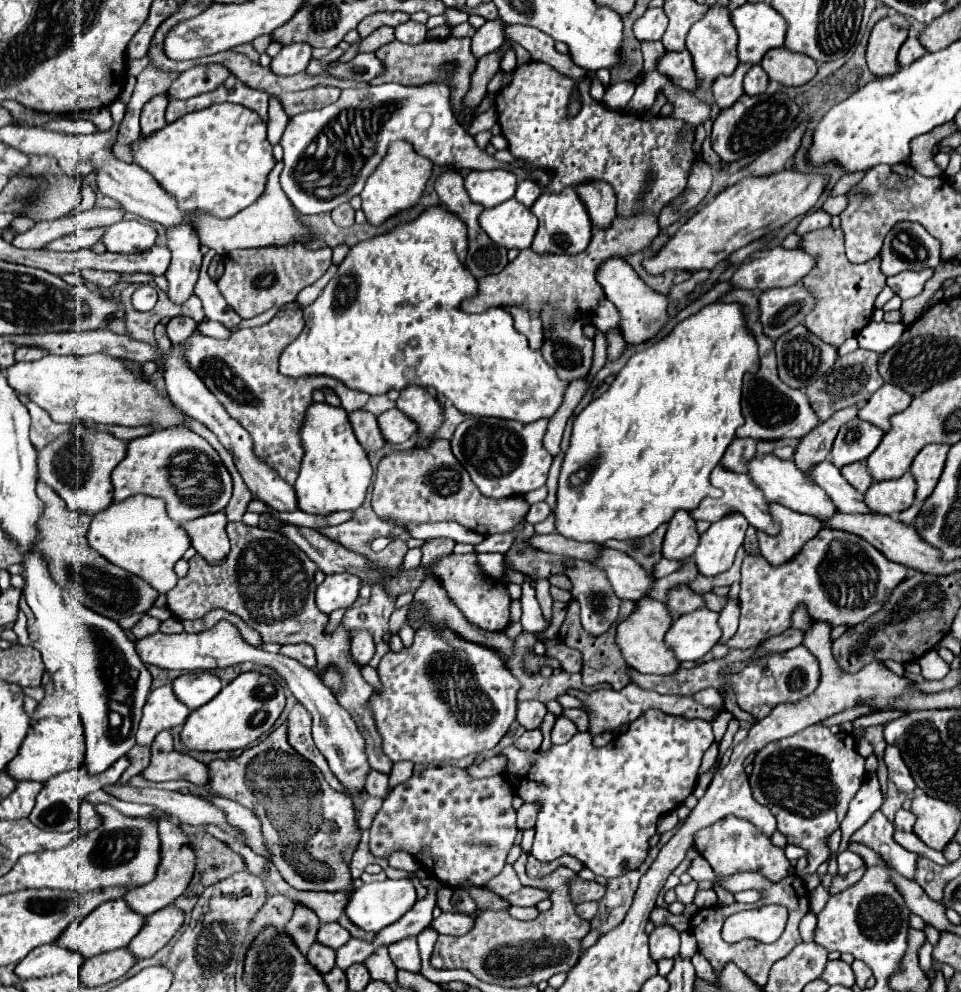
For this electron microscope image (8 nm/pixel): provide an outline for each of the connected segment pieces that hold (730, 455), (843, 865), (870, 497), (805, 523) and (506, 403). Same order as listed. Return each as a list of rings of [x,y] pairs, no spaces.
[[[735,438],[723,454],[721,464],[733,472],[747,472],[745,464],[755,456],[755,444],[757,440],[751,438]]]
[[[849,850],[839,852],[837,862],[839,862],[839,874],[841,874],[841,876],[845,876],[847,872],[863,866],[863,858],[861,858],[859,854],[855,854],[855,852],[849,852]]]
[[[909,472],[895,480],[873,482],[871,488],[865,492],[867,508],[871,508],[871,512],[887,516],[907,510],[913,504],[913,498],[915,498],[915,480]]]
[[[769,504],[769,512],[779,524],[779,534],[767,536],[767,532],[757,530],[757,540],[761,554],[775,566],[791,560],[801,546],[821,530],[821,524],[815,520],[815,516],[789,512],[789,508],[779,504]]]
[[[443,204],[429,206],[425,212],[421,212],[411,222],[399,222],[391,232],[387,232],[383,236],[361,240],[359,244],[355,244],[349,250],[345,260],[339,264],[337,274],[329,280],[329,284],[323,288],[319,298],[313,304],[303,308],[305,328],[299,334],[299,338],[283,350],[283,354],[279,358],[279,372],[293,376],[293,378],[299,378],[299,376],[305,376],[305,374],[335,376],[337,380],[341,380],[349,388],[363,390],[371,396],[373,394],[385,394],[391,388],[401,390],[409,384],[417,384],[417,386],[423,386],[423,388],[431,386],[431,388],[437,390],[437,394],[447,398],[455,408],[459,408],[461,412],[465,412],[469,416],[495,416],[495,418],[507,418],[507,420],[519,420],[519,422],[533,422],[533,420],[539,420],[539,418],[551,418],[555,414],[555,410],[559,408],[561,400],[563,400],[563,392],[565,392],[567,382],[559,380],[557,372],[543,360],[541,352],[535,352],[535,350],[529,348],[527,336],[523,336],[521,332],[515,330],[513,316],[505,308],[495,306],[495,308],[489,308],[481,314],[467,314],[459,308],[459,304],[465,298],[471,298],[479,290],[477,278],[473,278],[471,272],[467,272],[467,266],[463,264],[465,256],[467,256],[467,228],[463,228],[463,220],[459,220],[459,216],[451,216],[451,212],[447,212],[447,208],[443,208]]]

